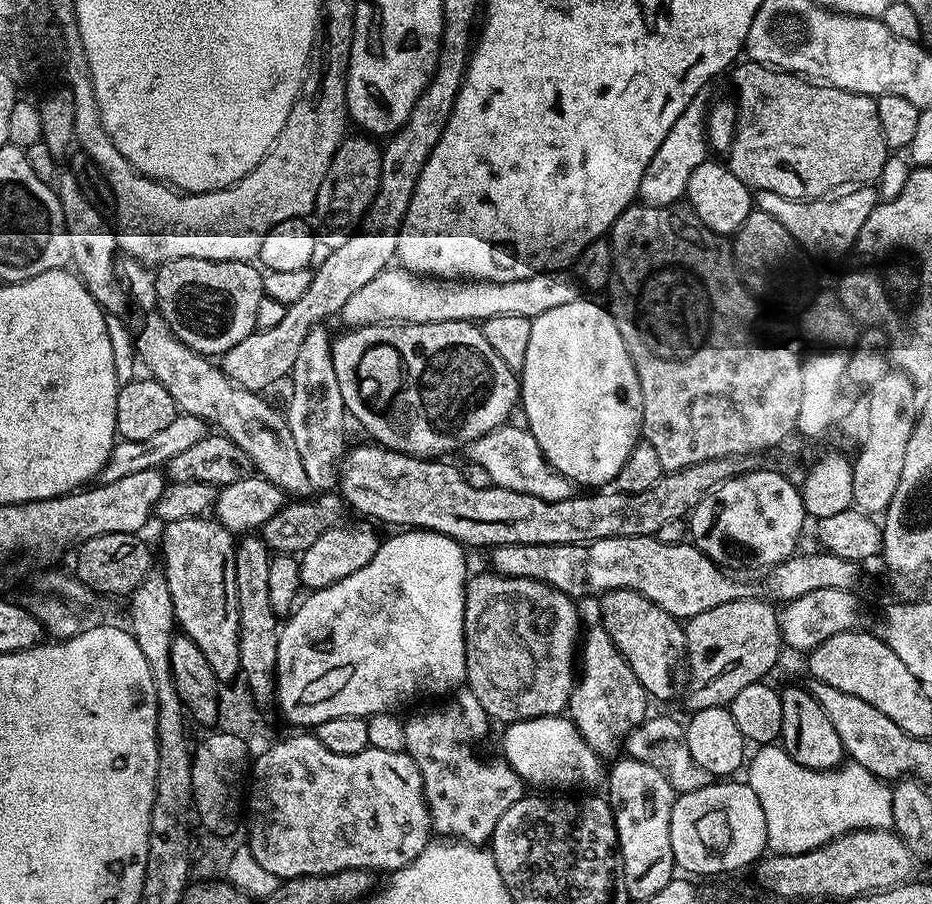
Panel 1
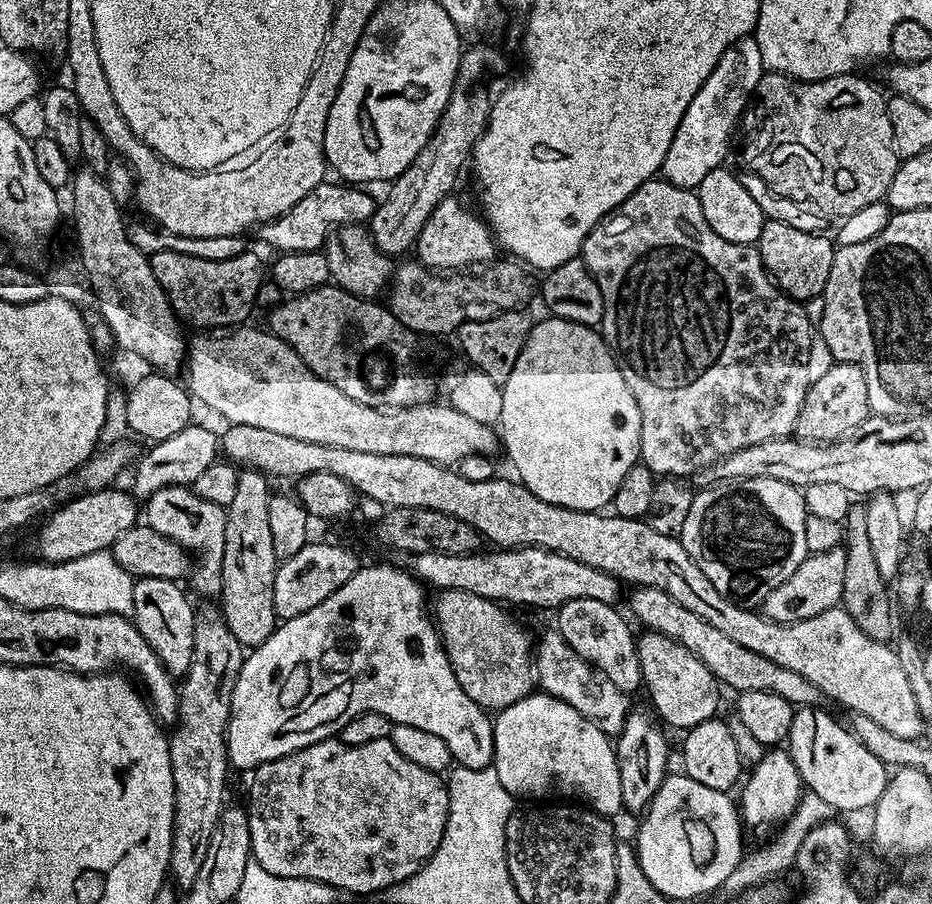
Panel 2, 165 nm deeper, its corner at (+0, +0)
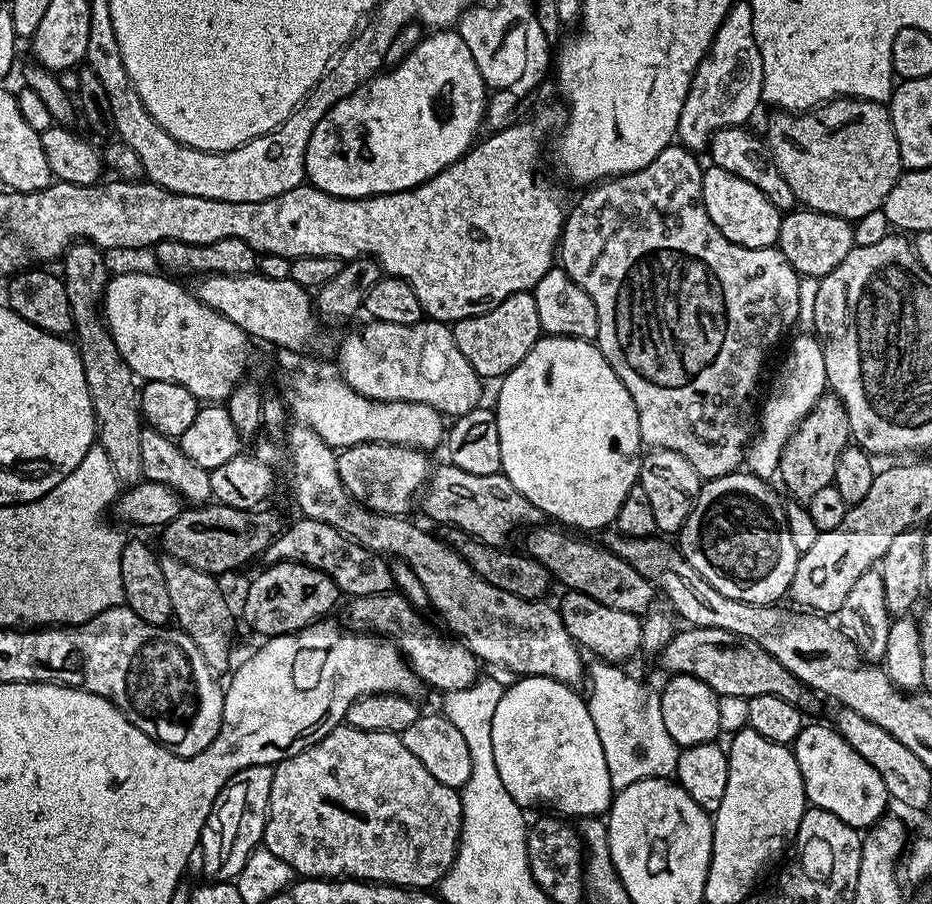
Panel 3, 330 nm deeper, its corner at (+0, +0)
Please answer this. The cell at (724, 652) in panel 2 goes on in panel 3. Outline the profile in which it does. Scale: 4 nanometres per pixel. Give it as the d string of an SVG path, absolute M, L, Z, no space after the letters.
M536 526L531 529L528 536L527 555L533 556L557 581L565 585L565 589L581 592L594 602L602 602L602 606L614 606L614 610L626 610L630 614L643 617L649 608L653 607L657 589L630 562L618 558L610 549L599 543L591 544L588 540L575 540L572 535L561 527Z

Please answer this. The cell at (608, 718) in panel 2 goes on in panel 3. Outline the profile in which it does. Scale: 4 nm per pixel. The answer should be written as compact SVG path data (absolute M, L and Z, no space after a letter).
M296 422L287 429L288 460L292 463L292 496L300 507L299 515L309 520L326 522L354 542L379 552L385 558L401 556L424 587L430 603L444 619L451 635L471 650L477 661L497 664L517 672L517 677L545 676L571 686L586 676L585 657L575 640L570 638L559 611L548 602L514 598L498 586L490 586L452 551L443 539L435 540L408 516L391 516L371 512L342 486L338 478L336 452L314 430Z

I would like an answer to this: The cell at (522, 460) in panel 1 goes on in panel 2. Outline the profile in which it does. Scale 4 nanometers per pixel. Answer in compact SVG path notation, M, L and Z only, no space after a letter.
M237 326L219 334L196 334L187 345L186 387L189 393L199 403L201 400L210 411L217 412L228 424L258 426L262 430L287 434L289 438L302 438L302 442L322 442L326 446L342 446L345 450L362 450L366 454L402 454L410 458L426 458L445 466L459 465L460 460L470 454L495 457L501 451L500 437L493 425L469 418L446 402L415 404L409 408L362 406L362 402L354 402L354 398L342 394L338 386L315 376L287 340L263 327L248 327Z

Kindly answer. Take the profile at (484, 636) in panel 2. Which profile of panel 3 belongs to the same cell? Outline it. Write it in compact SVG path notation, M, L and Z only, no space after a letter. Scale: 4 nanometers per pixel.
M399 590L379 592L373 596L353 596L347 601L348 620L353 629L364 634L387 638L404 653L417 676L425 685L433 684L441 693L462 690L478 678L478 661L474 653L455 638L443 640L432 633L432 628L412 609L412 604Z

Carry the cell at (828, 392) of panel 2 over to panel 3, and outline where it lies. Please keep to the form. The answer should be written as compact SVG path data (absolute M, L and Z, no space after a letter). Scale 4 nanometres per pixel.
M820 396L812 409L802 418L800 425L790 434L782 450L778 480L784 483L787 495L791 499L807 502L814 498L814 494L818 494L818 490L833 487L835 466L844 448L849 447L851 435L850 422L846 418L846 410L839 396Z

